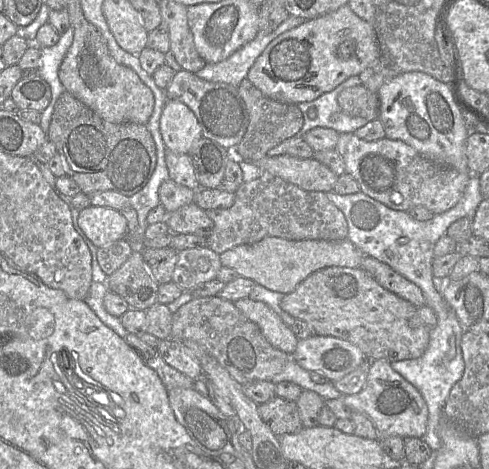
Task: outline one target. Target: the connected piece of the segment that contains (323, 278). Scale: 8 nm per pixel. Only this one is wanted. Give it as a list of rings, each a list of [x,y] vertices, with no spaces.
[[[332,266],[320,269],[309,275],[294,291],[284,295],[280,306],[295,319],[305,321],[313,335],[333,336],[356,345],[367,361],[385,359],[393,363],[418,358],[426,351],[430,340],[431,328],[422,321],[417,307],[379,285],[360,267]]]

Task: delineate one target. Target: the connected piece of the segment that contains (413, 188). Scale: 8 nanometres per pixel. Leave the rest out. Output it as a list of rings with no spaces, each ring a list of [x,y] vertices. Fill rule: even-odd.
[[[340,133],[335,150],[345,164],[346,174],[358,182],[360,192],[397,211],[423,206],[441,214],[457,204],[471,174],[434,162],[401,140],[365,141],[354,133]]]

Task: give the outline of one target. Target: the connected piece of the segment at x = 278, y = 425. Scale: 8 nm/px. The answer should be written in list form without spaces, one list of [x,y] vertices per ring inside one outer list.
[[[276,395],[268,402],[259,404],[258,411],[262,420],[277,436],[295,433],[303,427],[296,401]]]

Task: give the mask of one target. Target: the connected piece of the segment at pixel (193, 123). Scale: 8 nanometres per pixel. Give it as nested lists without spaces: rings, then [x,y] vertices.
[[[167,100],[160,118],[160,131],[167,150],[180,154],[188,154],[203,137],[193,111],[176,100]]]

